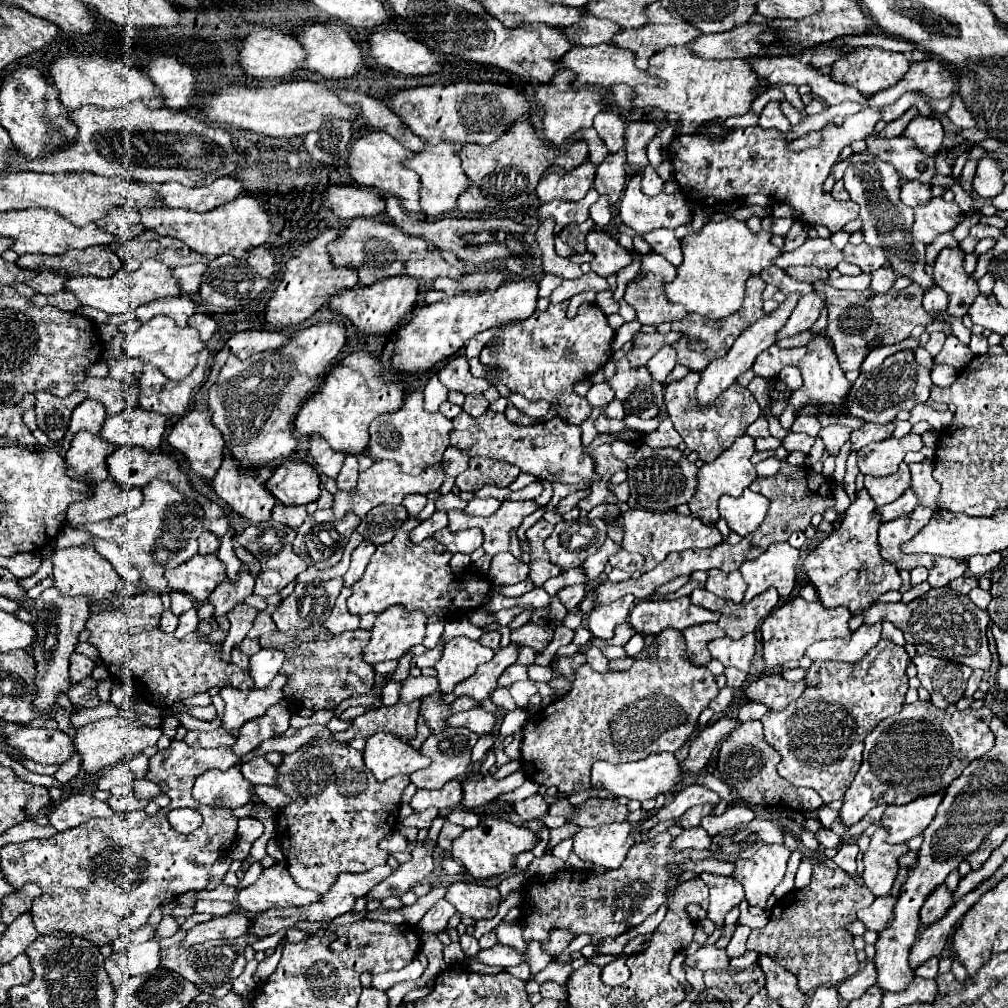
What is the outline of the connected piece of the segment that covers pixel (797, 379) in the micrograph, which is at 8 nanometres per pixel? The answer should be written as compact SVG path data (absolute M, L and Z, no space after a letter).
M785 366L777 376L789 390L799 390L801 386L801 372L797 366Z

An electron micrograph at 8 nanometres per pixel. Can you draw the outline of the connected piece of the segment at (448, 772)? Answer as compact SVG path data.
M447 728L441 734L431 734L419 748L423 756L431 758L431 764L413 772L411 782L417 788L435 790L459 778L471 764L471 750L477 740L479 736L463 728Z

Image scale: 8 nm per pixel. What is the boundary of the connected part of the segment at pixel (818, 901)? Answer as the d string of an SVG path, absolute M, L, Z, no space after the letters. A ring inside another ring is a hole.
M815 866L811 884L783 896L771 910L769 924L751 932L747 948L777 960L785 970L795 974L805 994L811 994L819 986L841 984L859 970L853 936L845 930L845 924L857 920L857 910L871 906L873 900L875 896L841 868Z

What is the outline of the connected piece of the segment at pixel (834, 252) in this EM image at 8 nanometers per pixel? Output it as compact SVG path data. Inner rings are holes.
M807 238L803 246L799 246L793 252L783 252L779 258L775 258L775 266L779 268L789 268L789 266L799 266L799 264L811 264L823 270L835 268L843 260L843 252L833 246L831 240L823 238Z

